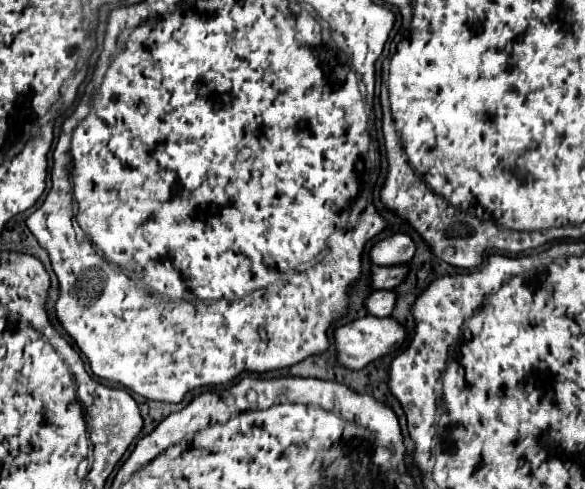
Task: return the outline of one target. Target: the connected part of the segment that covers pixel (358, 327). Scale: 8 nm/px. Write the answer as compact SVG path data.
M365 316L359 320L353 320L345 326L339 326L333 332L335 338L335 352L337 352L337 362L349 370L361 370L365 368L369 362L377 360L383 354L389 354L393 350L397 350L403 340L405 340L405 328L401 324L397 324L393 318L373 318L373 316Z

